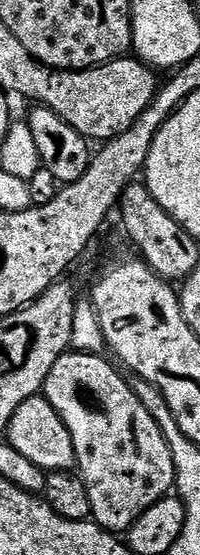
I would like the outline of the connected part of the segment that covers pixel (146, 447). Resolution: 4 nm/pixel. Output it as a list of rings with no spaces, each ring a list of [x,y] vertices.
[[[100,354],[61,355],[59,361],[55,361],[55,369],[51,369],[47,377],[43,394],[71,433],[77,454],[76,466],[91,497],[92,522],[98,523],[105,531],[125,533],[130,525],[143,517],[143,513],[147,513],[147,509],[151,509],[151,505],[174,490],[177,470],[169,442],[140,394],[134,388],[133,392],[128,381],[107,360],[101,358]]]

